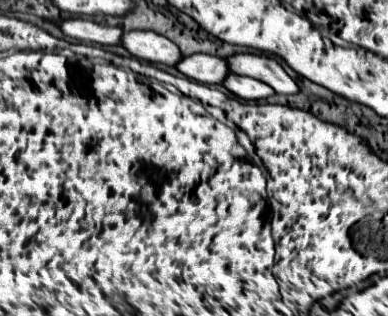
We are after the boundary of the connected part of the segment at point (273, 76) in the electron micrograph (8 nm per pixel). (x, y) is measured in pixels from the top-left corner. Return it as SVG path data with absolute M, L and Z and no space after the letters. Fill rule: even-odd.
M233 55L227 59L229 61L229 71L237 75L249 75L253 79L259 79L275 89L275 93L281 95L295 95L299 93L297 83L285 73L285 69L271 57L265 55Z

